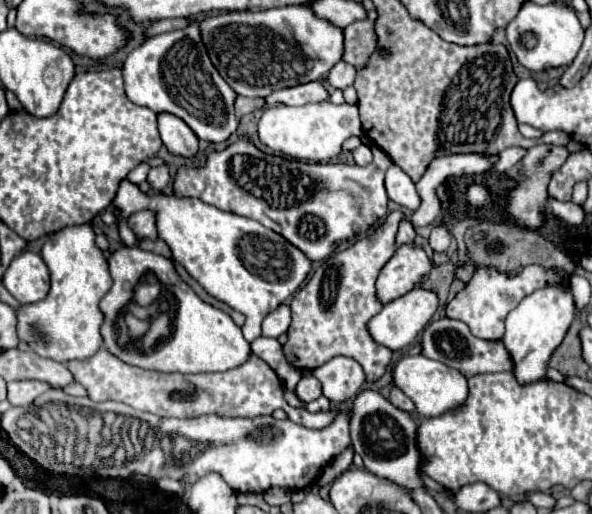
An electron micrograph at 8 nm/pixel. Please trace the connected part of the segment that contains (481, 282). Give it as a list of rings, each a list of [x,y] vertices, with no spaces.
[[[526,266],[514,278],[498,274],[494,268],[478,268],[472,274],[472,280],[468,282],[468,286],[448,304],[446,316],[454,318],[454,320],[462,320],[476,338],[502,340],[504,320],[506,320],[508,312],[514,310],[520,304],[520,300],[524,296],[532,294],[534,290],[538,290],[538,288],[542,288],[546,284],[562,282],[562,280],[564,278],[558,278],[550,268],[542,268],[542,266]]]

